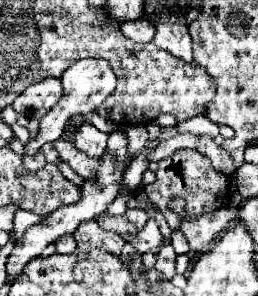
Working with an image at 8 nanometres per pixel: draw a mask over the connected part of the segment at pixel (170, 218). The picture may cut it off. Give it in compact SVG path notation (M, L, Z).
M187 149L187 151L177 151L175 155L159 161L157 181L151 185L145 185L145 193L147 193L149 201L155 203L159 207L159 211L165 215L171 229L177 229L179 217L173 211L169 211L169 207L167 207L169 199L171 197L183 197L189 205L189 213L217 211L219 207L227 205L227 201L229 201L229 177L223 175L221 171L217 171L205 155L201 155L199 151Z

